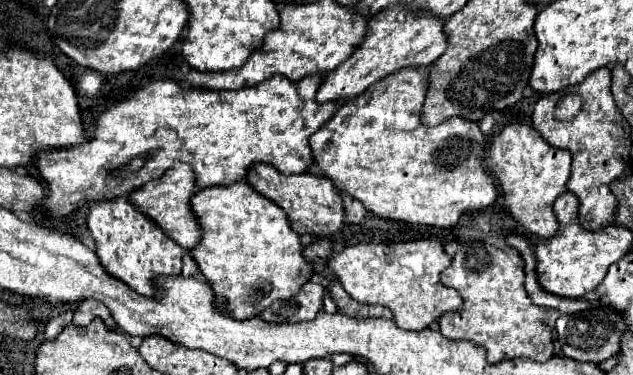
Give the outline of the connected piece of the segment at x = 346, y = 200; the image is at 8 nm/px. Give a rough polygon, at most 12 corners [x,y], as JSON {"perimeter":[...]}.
{"perimeter":[[341,192],[349,224],[361,224],[367,210]]}

